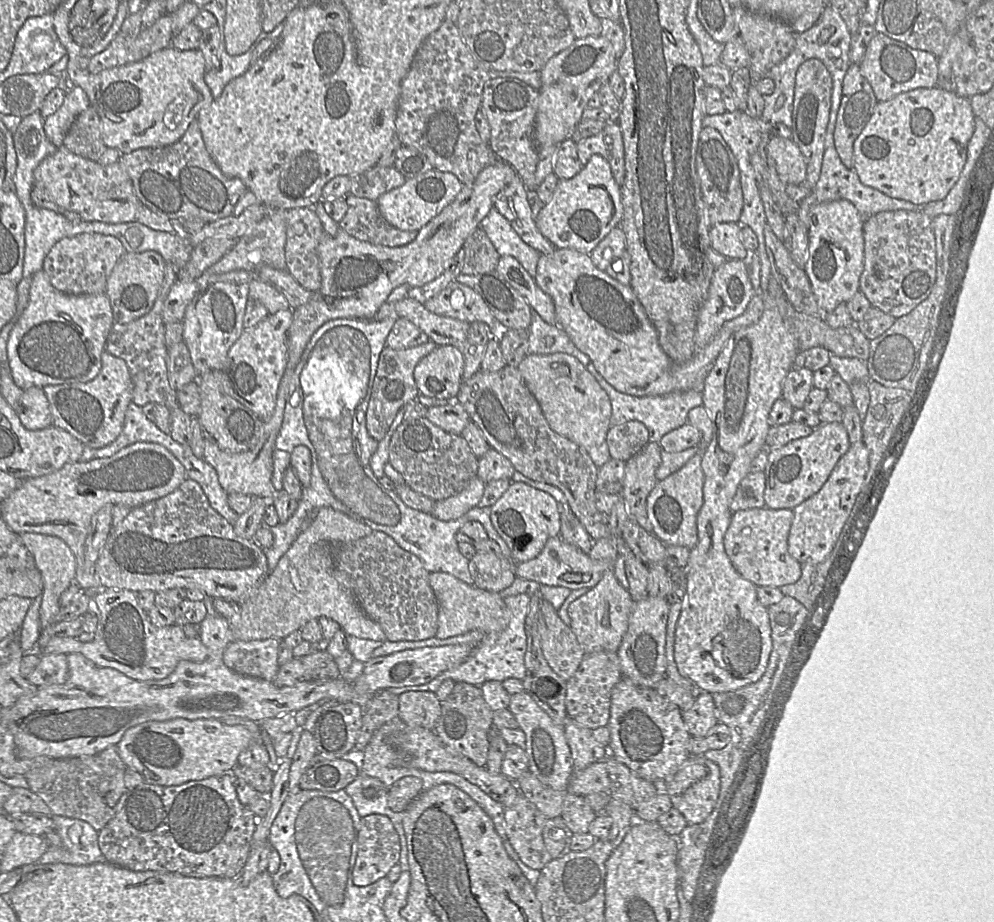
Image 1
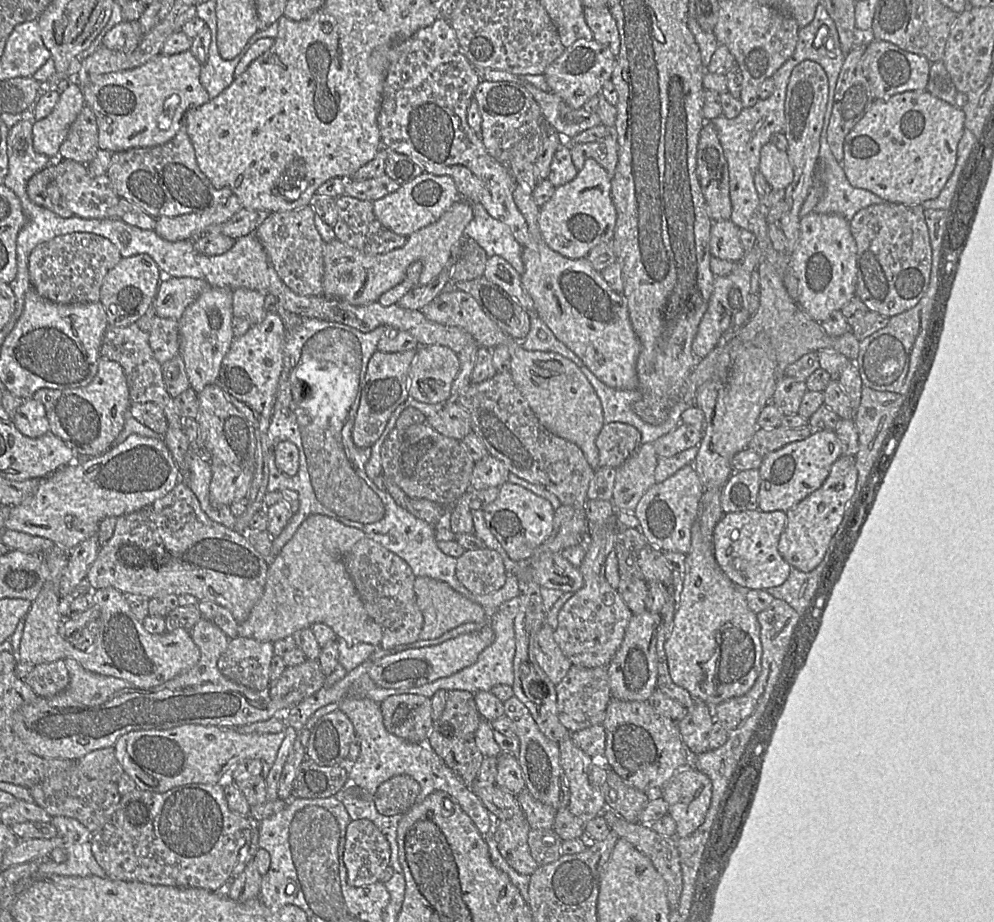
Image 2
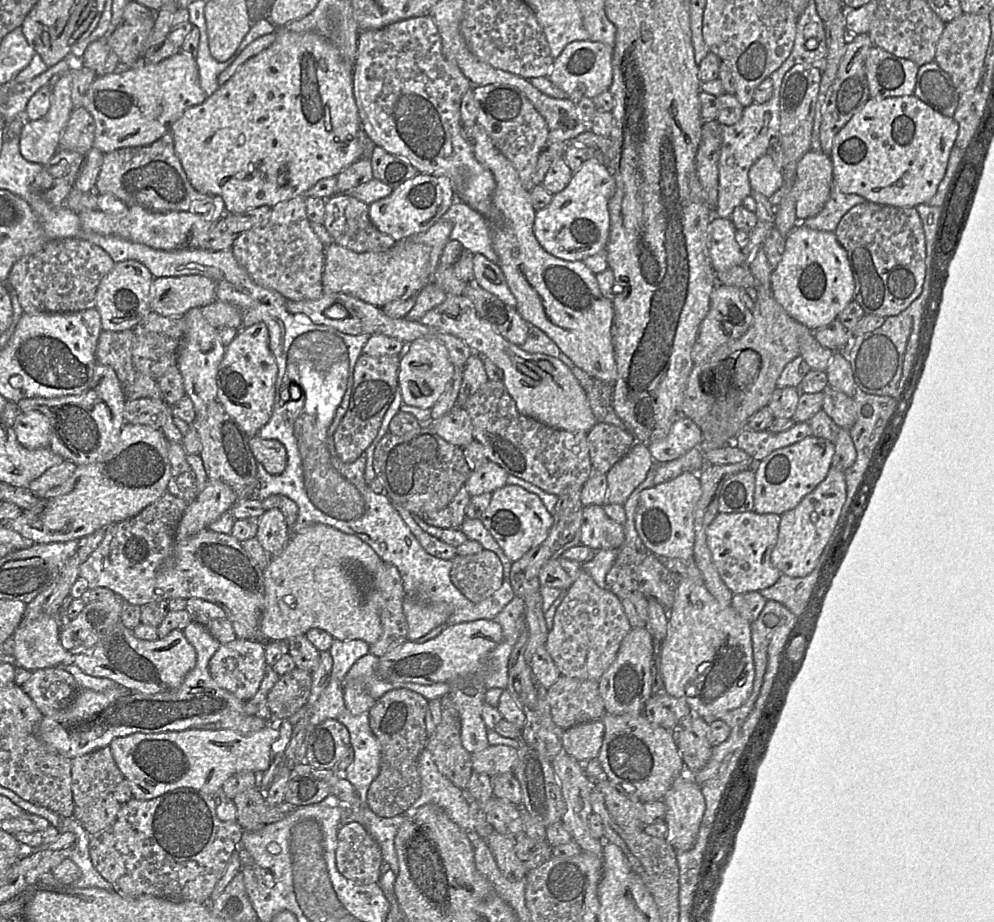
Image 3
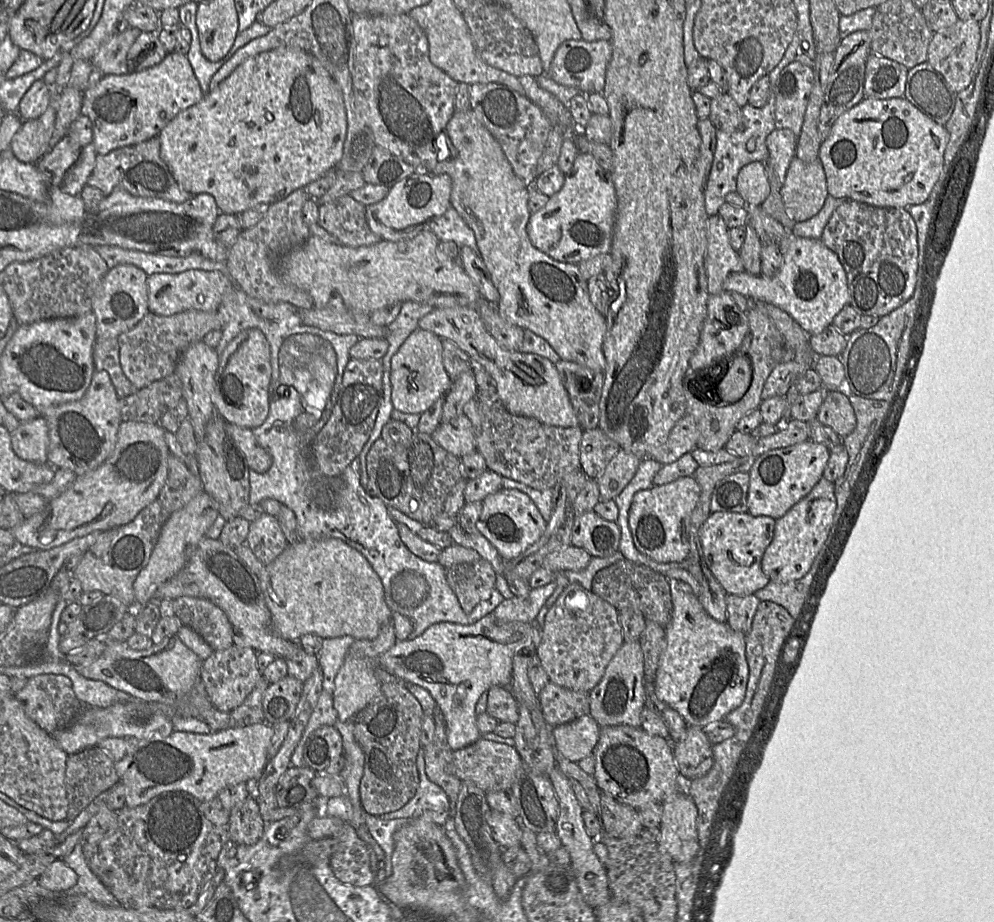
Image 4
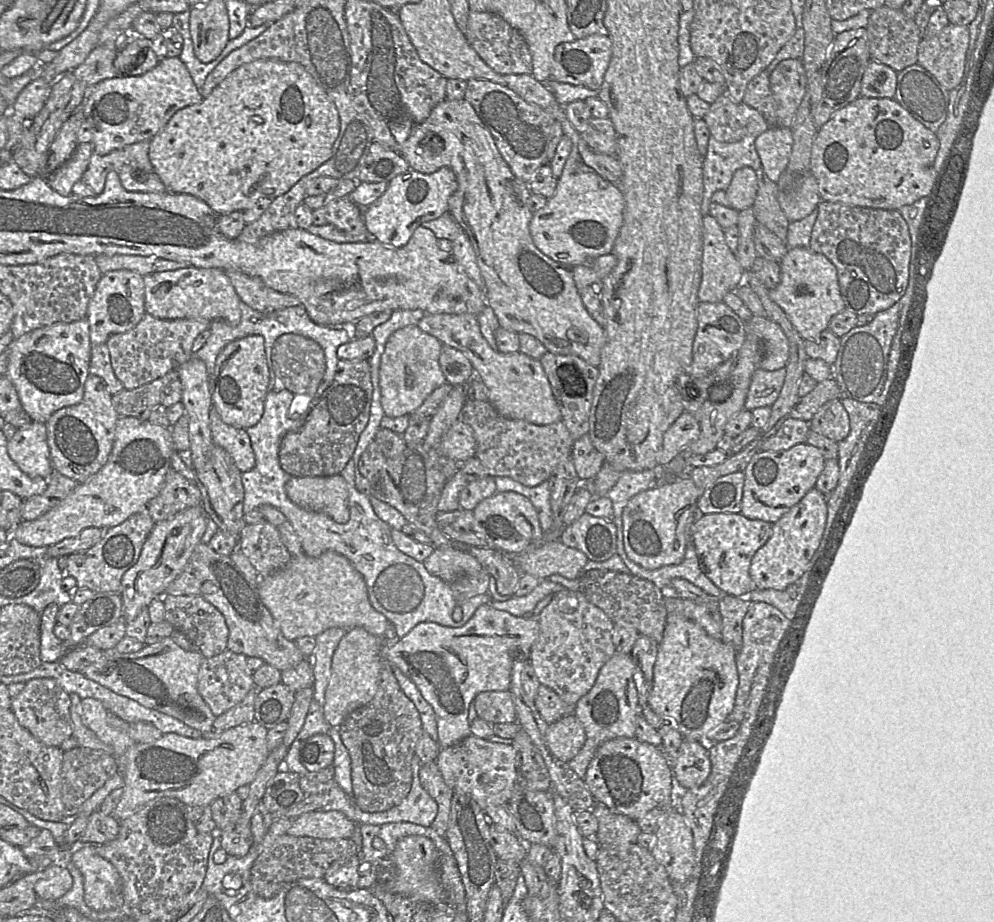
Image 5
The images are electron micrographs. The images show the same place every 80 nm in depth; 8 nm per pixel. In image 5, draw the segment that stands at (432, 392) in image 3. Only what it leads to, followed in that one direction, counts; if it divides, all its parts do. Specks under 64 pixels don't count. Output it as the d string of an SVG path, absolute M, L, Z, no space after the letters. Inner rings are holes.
M416 325L395 331L387 340L379 368L378 394L386 417L397 418L415 411L439 386L446 383L439 365L442 343Z

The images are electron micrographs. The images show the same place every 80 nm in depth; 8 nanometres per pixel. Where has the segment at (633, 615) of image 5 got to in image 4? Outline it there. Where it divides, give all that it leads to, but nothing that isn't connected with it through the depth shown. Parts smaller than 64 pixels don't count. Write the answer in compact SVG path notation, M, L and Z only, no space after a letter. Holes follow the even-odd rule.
M624 558L599 570L593 577L590 590L617 610L620 611L626 607L637 608L645 620L652 620L664 628L671 620L673 602L670 581L665 575L646 565Z

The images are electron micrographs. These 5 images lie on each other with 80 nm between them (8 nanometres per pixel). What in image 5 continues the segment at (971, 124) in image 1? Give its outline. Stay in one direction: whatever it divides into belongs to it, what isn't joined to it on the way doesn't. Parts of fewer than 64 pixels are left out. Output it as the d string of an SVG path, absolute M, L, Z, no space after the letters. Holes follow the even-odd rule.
M860 96L837 110L818 129L811 151L809 172L816 178L823 201L857 207L898 210L926 197L937 175L934 162L939 140L897 101Z

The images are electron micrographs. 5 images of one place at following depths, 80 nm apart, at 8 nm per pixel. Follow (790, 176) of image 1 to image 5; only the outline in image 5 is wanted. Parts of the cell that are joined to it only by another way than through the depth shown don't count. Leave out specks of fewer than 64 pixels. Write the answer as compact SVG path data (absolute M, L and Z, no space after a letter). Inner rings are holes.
M743 167L735 172L729 187L725 190L729 206L742 211L753 207L757 194L757 174L750 167Z

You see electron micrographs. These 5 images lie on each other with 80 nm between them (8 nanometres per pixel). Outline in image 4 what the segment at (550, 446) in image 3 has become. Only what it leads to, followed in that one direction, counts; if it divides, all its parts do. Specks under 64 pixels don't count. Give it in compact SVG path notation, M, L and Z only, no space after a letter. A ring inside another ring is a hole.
M478 391L464 406L463 413L473 426L476 450L485 459L487 469L538 490L551 489L566 474L581 470L580 427L545 425L526 416L509 413L496 392Z

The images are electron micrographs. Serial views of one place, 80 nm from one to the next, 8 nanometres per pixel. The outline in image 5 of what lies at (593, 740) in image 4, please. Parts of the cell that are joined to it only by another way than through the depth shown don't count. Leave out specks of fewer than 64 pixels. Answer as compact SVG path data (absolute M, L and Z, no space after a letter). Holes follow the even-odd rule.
M566 715L548 725L544 743L554 756L567 763L579 753L586 741L584 727L574 715Z

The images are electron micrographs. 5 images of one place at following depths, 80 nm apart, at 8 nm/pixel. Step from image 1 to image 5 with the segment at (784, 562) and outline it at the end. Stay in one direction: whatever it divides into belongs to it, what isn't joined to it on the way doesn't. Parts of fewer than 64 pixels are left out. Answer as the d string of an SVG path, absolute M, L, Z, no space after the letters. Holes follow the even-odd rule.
M741 513L703 514L693 523L691 532L703 573L728 595L746 597L757 589L749 573L751 560L755 552L771 537L773 524L749 519Z

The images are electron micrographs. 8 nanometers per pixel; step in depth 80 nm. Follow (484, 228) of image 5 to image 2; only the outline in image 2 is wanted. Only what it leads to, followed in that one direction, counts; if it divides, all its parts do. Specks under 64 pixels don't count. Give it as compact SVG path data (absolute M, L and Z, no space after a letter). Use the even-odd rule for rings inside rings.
M520 185L516 186L513 199L526 220L531 239L529 245L523 248L521 257L524 272L520 280L523 288L533 300L534 311L555 337L579 357L600 381L618 390L638 389L636 363L640 352L640 342L633 330L627 302L622 293L612 290L586 257L566 258L548 247L538 227L540 207L535 203L532 195L525 192Z

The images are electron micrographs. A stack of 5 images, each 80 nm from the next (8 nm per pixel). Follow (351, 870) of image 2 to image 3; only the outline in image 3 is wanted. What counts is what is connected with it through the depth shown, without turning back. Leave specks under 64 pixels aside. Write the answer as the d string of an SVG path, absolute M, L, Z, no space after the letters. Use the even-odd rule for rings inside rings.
M358 822L345 823L338 831L336 866L339 873L356 885L379 882L383 857L381 848Z

